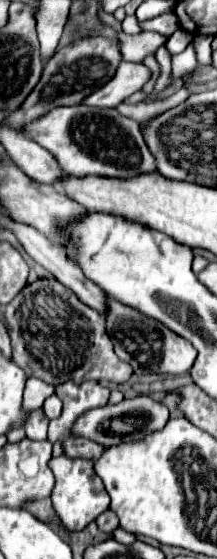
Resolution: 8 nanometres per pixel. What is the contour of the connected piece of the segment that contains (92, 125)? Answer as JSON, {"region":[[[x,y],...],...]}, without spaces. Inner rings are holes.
{"region":[[[88,105],[56,107],[54,111],[48,111],[44,119],[36,119],[30,127],[24,127],[24,133],[46,147],[46,151],[58,159],[60,167],[76,177],[132,177],[156,171],[156,161],[144,143],[138,123],[120,115],[116,109],[96,109]]]}

